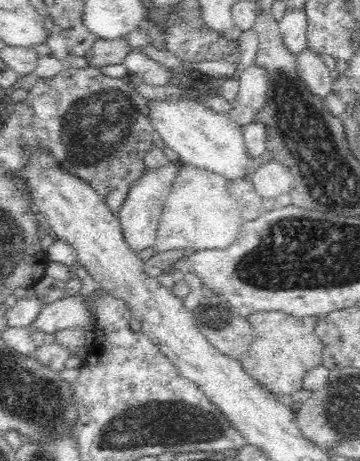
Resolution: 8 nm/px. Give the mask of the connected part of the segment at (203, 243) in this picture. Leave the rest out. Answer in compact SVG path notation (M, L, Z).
M185 163L177 172L159 218L155 247L151 251L165 253L171 249L225 249L239 235L245 223L236 199L228 190L228 180L216 173Z

